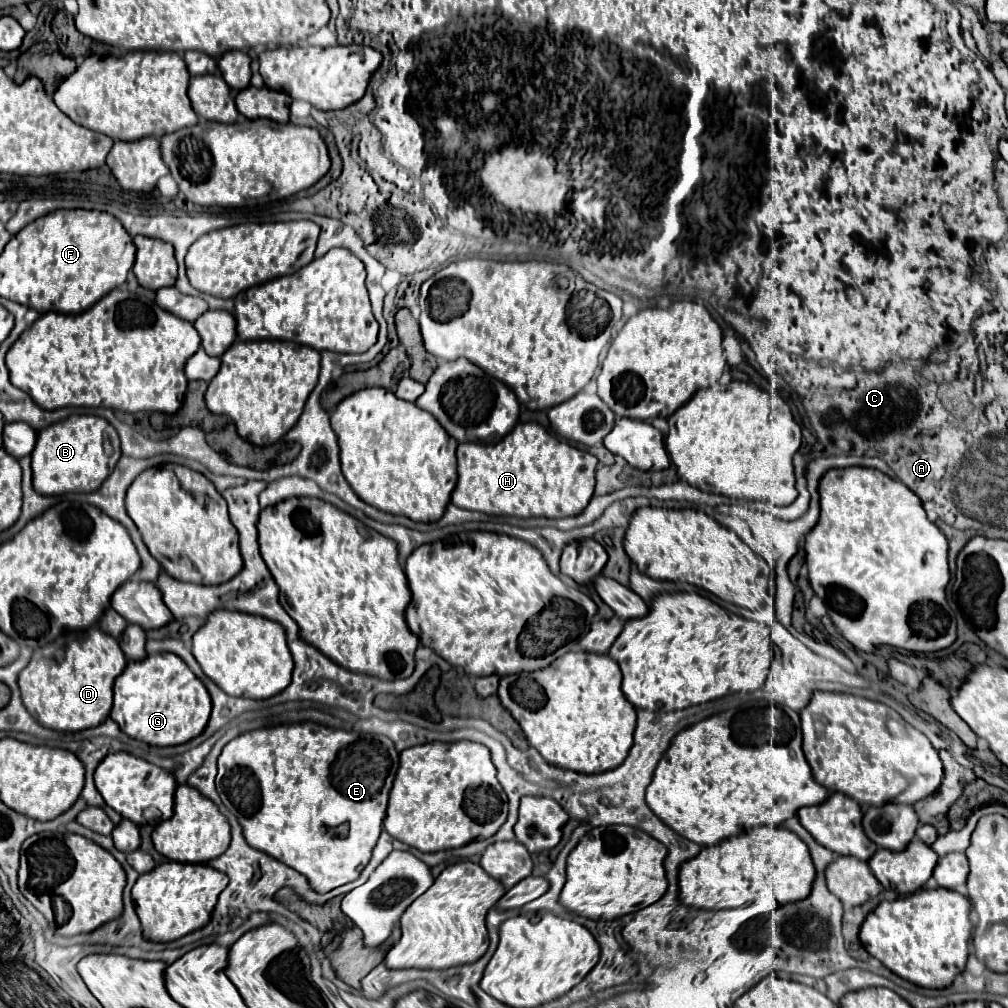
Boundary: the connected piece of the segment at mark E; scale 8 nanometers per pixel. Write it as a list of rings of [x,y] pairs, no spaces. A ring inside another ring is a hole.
[[[303,722],[303,724],[283,724],[283,726],[273,726],[273,728],[259,728],[259,730],[251,730],[251,732],[245,732],[241,736],[233,738],[223,748],[223,752],[219,756],[219,772],[217,772],[215,784],[217,784],[217,792],[219,792],[225,808],[231,814],[237,816],[237,820],[243,828],[245,840],[253,848],[269,854],[275,860],[281,860],[283,864],[287,864],[293,870],[297,870],[299,874],[303,874],[311,882],[311,888],[315,892],[325,894],[331,888],[337,888],[337,886],[343,886],[347,882],[357,880],[361,870],[369,864],[371,850],[373,850],[373,846],[375,846],[375,842],[381,834],[381,826],[383,826],[383,818],[385,818],[385,810],[387,810],[387,798],[389,798],[389,792],[391,792],[391,786],[393,786],[397,766],[399,766],[399,752],[395,750],[395,746],[389,738],[381,736],[381,740],[379,740],[373,734],[359,734],[359,732],[353,732],[353,730],[337,730],[337,728],[327,728],[327,726],[319,726],[319,724],[313,724],[313,722]],[[343,822],[351,824],[349,836],[345,840],[335,838],[325,830],[325,826],[337,826],[337,824],[343,824]]]

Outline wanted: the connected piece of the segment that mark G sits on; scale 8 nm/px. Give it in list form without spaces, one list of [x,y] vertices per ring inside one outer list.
[[[149,654],[147,658],[139,662],[127,664],[121,676],[117,676],[115,686],[113,686],[113,708],[111,708],[111,720],[117,722],[121,732],[127,736],[153,744],[153,746],[177,746],[185,744],[191,738],[199,736],[209,720],[211,714],[211,698],[203,682],[187,668],[187,664],[175,656],[175,654]]]

